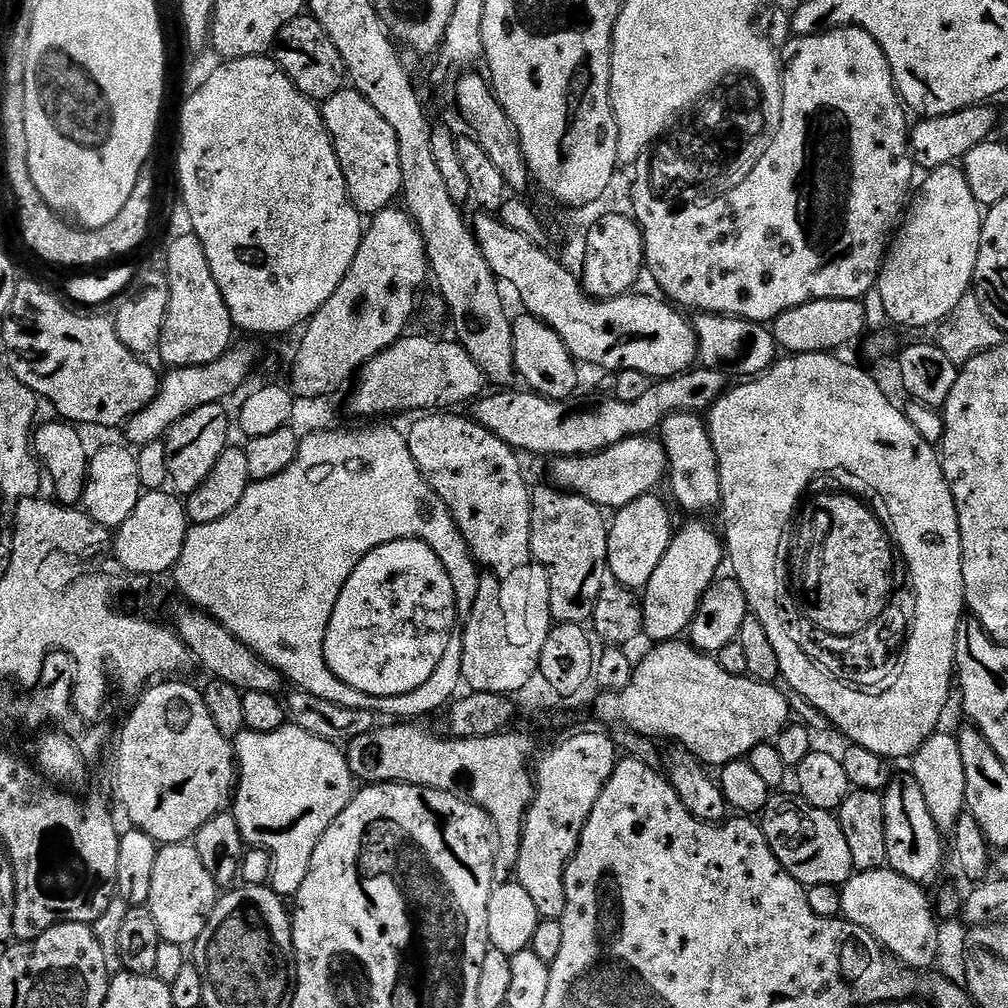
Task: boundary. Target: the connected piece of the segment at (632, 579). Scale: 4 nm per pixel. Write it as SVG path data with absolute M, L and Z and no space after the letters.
M649 494L630 502L613 516L616 517L611 517L608 529L608 571L611 579L626 588L643 590L650 582L650 574L658 570L658 562L662 562L662 554L666 554L670 546L674 535L674 527L672 528L674 516L667 512L663 499L656 494Z

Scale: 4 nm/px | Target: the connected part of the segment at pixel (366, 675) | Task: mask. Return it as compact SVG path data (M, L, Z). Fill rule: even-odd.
M418 539L395 540L386 546L378 546L378 550L370 550L370 554L358 562L354 574L350 574L346 586L342 586L342 594L338 594L338 602L326 630L324 657L330 670L334 670L342 682L354 690L362 690L362 694L410 694L410 690L418 690L418 686L434 674L438 662L442 662L442 654L446 654L456 623L454 586L450 586L446 566L438 562L438 554Z

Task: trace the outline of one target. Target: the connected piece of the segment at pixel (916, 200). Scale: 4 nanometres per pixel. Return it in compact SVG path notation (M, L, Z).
M947 164L931 169L925 176L928 177L921 184L919 181L902 217L902 223L888 245L878 281L888 320L892 324L901 324L904 328L928 328L931 324L932 328L939 325L948 319L962 296L970 291L978 262L980 231L984 225L982 206L970 191L970 182L966 182L963 167Z

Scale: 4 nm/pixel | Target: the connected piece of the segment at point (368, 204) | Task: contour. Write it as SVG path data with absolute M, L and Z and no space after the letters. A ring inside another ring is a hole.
M348 86L323 101L322 115L346 178L348 197L357 212L371 218L384 208L393 207L401 195L402 162L398 158L398 138L390 122L370 106L361 92Z

